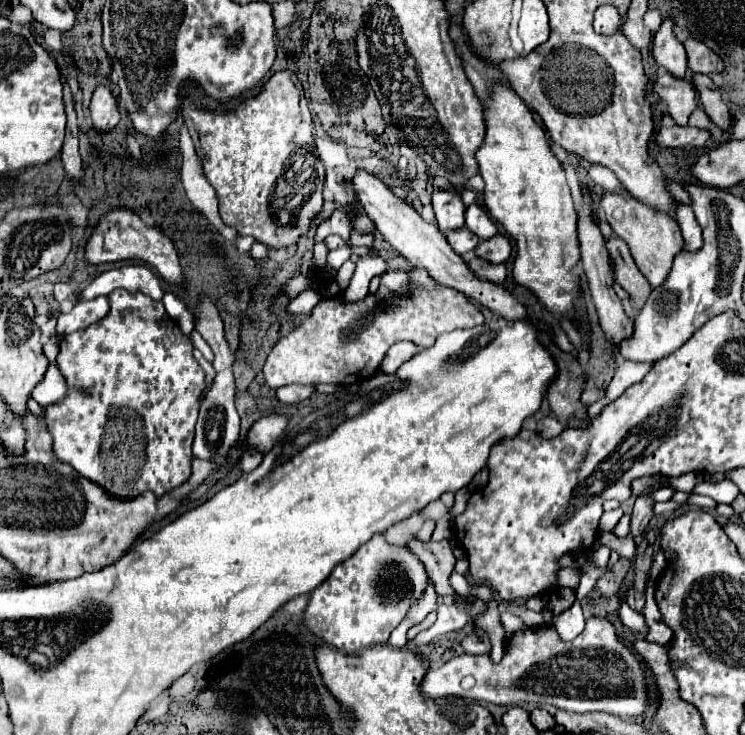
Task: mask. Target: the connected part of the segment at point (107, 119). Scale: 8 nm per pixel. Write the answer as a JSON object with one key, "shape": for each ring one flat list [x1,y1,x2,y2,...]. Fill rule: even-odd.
{"shape":[[98,86,94,90,92,100,90,100,90,118,94,120,94,128,102,130,102,132,106,132,118,124,118,120,120,120,118,102,110,88]]}

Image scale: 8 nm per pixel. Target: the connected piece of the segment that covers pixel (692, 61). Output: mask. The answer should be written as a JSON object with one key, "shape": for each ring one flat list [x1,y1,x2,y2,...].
{"shape":[[688,38,688,40,684,40,684,48,686,48,686,56,688,56,688,68,692,72,714,74,714,72,724,70,724,62,702,42]]}

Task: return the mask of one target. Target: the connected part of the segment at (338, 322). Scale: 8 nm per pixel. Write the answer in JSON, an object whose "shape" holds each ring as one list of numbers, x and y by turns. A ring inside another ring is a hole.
{"shape":[[346,260,336,272,340,292,322,298,302,322,286,334,286,342,278,342,270,352,270,366,264,366,266,384,272,388,288,384,360,384,372,378,388,348,408,340,418,348,430,348,438,334,456,328,474,328,484,322,480,308,454,288,438,284,424,268,390,270,382,274,378,290,368,292,358,302,344,302,342,294,354,274,354,262]]}

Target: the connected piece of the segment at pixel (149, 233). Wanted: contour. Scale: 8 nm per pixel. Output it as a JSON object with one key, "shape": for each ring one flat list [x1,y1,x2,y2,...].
{"shape":[[116,208,100,218,100,222,96,224,96,230,92,232,90,240,84,246,84,260,86,264,92,264,92,266,122,262,122,260,142,260,152,270,156,270,160,278,164,278,166,282,170,284,184,282,180,254,174,248,172,240,158,226,148,226,138,214,126,208]]}

